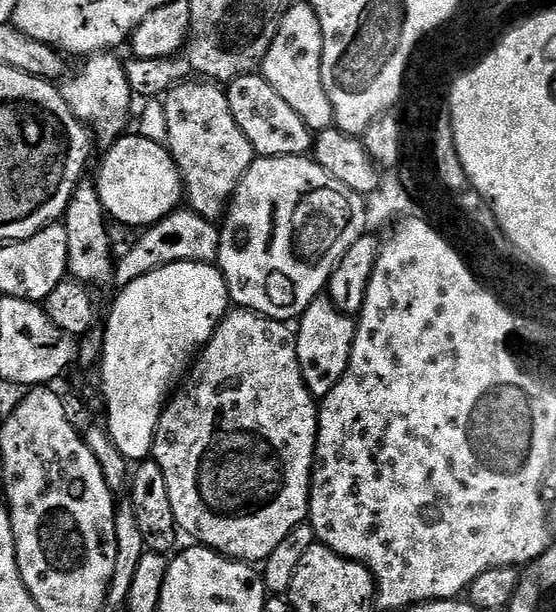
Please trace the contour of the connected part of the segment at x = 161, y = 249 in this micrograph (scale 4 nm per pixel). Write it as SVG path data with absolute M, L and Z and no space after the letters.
M190 209L176 210L136 238L133 250L116 262L114 284L117 283L118 288L123 288L135 282L137 278L145 276L149 271L172 265L174 262L214 264L219 258L220 232L220 228L214 222L205 220Z

